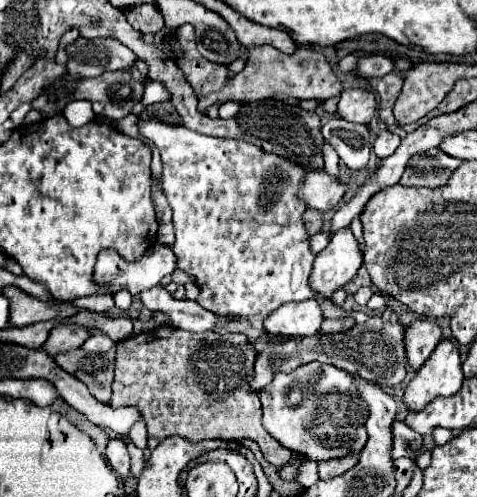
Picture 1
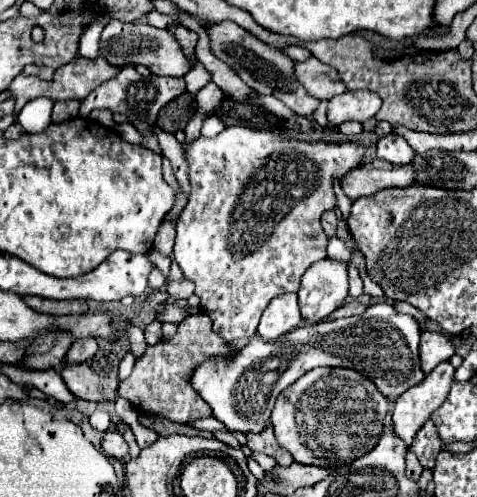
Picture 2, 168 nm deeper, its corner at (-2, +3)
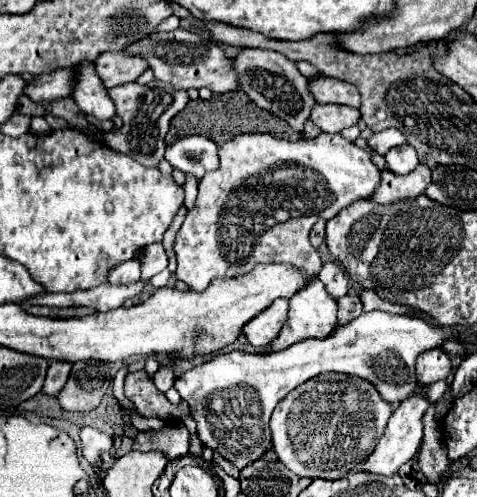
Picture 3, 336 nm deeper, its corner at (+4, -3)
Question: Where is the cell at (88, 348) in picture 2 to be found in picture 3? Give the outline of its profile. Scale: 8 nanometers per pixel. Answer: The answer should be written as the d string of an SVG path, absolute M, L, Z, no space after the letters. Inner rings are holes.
M53 360L53 362L49 364L49 372L47 372L47 378L45 378L43 392L45 392L45 394L51 394L51 396L57 396L57 394L61 392L61 388L65 386L71 368L73 368L71 362Z

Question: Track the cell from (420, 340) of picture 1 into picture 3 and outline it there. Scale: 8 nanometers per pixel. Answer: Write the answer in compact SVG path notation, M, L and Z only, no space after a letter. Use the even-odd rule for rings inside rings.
M425 350L417 356L417 380L421 384L433 384L447 378L451 372L451 358L439 350Z

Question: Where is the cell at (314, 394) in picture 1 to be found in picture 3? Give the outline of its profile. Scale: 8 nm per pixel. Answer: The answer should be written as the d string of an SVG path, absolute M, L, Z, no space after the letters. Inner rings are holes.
M319 374L317 378L311 378L299 384L295 390L291 390L273 410L271 416L273 450L277 452L279 460L297 476L325 480L343 478L353 470L361 470L363 462L375 450L391 412L393 408L385 404L385 400L381 400L379 392L367 380L349 374Z

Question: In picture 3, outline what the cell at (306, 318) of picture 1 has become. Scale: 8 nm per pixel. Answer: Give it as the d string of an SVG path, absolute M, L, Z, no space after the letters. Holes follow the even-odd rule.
M277 298L269 308L265 308L261 314L249 320L243 326L243 334L247 336L249 344L255 348L269 346L281 332L287 320L287 312L289 312L289 302L285 298Z

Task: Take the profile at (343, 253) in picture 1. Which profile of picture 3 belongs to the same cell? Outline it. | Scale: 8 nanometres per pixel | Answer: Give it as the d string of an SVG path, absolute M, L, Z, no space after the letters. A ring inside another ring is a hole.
M311 278L297 294L293 294L289 304L291 304L289 318L287 318L285 326L281 328L281 336L277 336L277 340L273 340L273 344L269 344L267 352L277 352L303 338L325 338L337 326L337 300L331 298L331 294L327 292L325 284L319 278L315 278L315 280Z

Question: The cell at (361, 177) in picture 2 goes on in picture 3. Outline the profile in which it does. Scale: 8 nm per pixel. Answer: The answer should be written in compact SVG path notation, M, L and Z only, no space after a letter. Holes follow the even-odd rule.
M419 164L413 172L405 176L399 176L391 170L381 170L381 182L375 188L371 200L379 204L389 204L403 198L419 196L425 192L429 180L431 180L431 170L425 164Z

